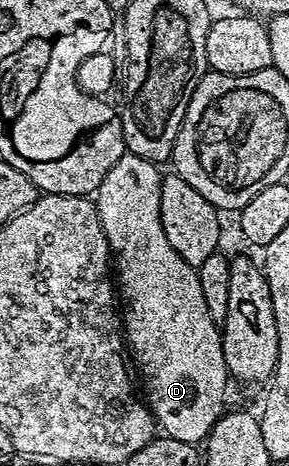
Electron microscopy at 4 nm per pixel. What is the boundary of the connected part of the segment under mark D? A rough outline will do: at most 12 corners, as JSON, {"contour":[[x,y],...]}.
{"contour":[[125,152],[93,201],[125,342],[166,437],[225,412],[223,336]]}

